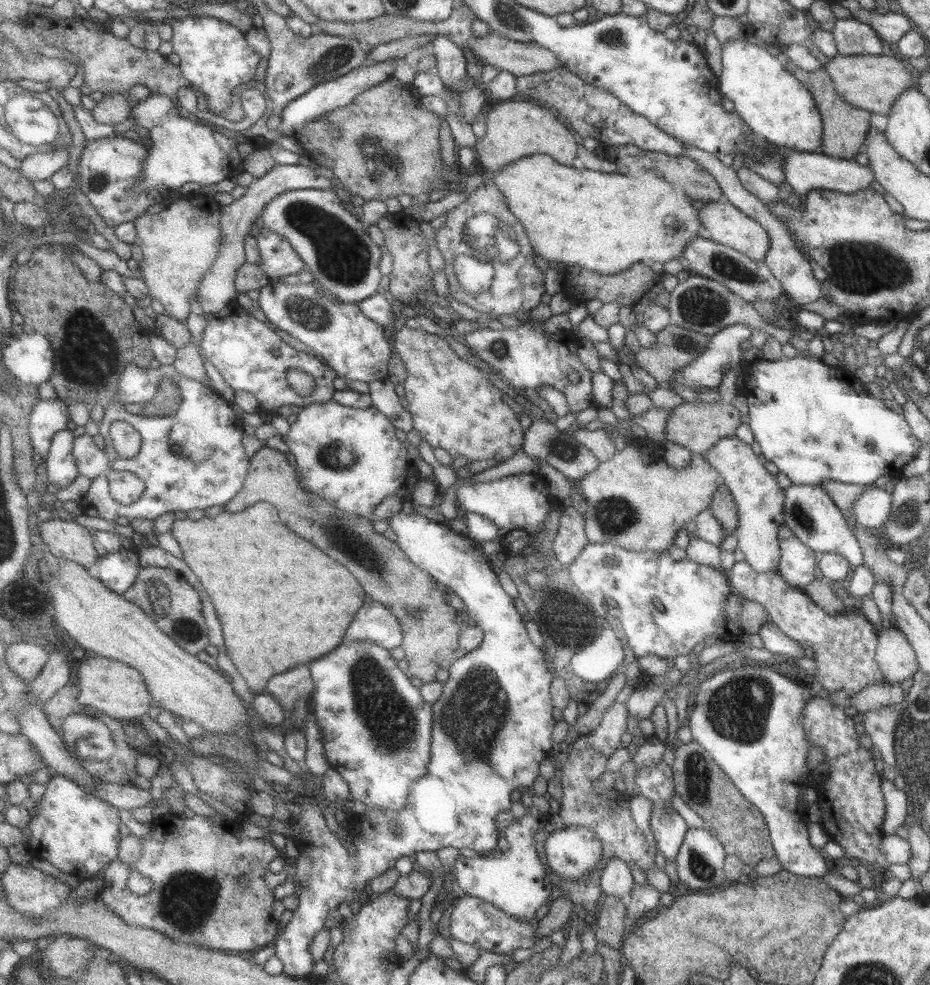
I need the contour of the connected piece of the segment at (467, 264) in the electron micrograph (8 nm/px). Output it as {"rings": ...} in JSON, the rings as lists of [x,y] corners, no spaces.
{"rings":[[[457,255],[455,270],[459,282],[471,294],[481,294],[491,288],[491,282],[496,275],[496,267],[489,261],[483,261],[473,255]]]}

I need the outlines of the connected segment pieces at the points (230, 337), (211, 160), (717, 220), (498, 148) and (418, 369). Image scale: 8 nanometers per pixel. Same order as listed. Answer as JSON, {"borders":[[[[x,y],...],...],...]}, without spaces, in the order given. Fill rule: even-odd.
{"borders":[[[[234,303],[228,310],[212,315],[201,336],[202,352],[221,373],[225,383],[233,389],[235,395],[239,392],[253,394],[266,415],[274,414],[279,407],[285,409],[288,405],[305,408],[314,403],[334,400],[336,390],[333,382],[339,376],[338,372],[330,364],[323,364],[320,356],[315,357],[311,352],[299,351],[289,346],[269,325],[251,316],[238,304]],[[273,348],[279,349],[280,355],[275,356]],[[291,369],[301,369],[313,375],[318,382],[316,392],[310,396],[296,394],[289,383]]],[[[153,93],[147,100],[132,108],[131,118],[128,120],[133,124],[133,129],[141,130],[151,140],[151,144],[147,145],[149,156],[143,166],[144,178],[130,190],[130,194],[144,194],[153,189],[169,194],[173,189],[185,186],[187,182],[209,186],[227,178],[233,180],[246,171],[237,140],[222,134],[220,128],[201,123],[187,115],[167,95]]],[[[725,200],[704,202],[703,207],[697,210],[703,234],[717,244],[723,244],[748,256],[751,260],[762,261],[769,248],[767,231],[752,218],[749,218],[737,207],[728,204]]],[[[514,99],[490,108],[487,114],[488,131],[475,146],[477,159],[488,172],[501,172],[505,166],[537,153],[548,154],[561,164],[573,166],[581,141],[575,130],[554,110],[544,104]]],[[[405,324],[396,333],[394,348],[407,368],[408,376],[403,383],[404,398],[409,412],[413,414],[413,429],[425,446],[444,449],[453,460],[496,460],[498,464],[506,462],[522,448],[526,432],[521,425],[521,416],[507,402],[503,402],[503,392],[489,382],[485,372],[459,356],[445,339],[425,329],[414,329]]]]}

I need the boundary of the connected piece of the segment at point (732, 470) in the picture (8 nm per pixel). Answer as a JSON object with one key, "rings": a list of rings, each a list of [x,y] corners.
{"rings":[[[734,437],[720,439],[710,450],[704,454],[706,462],[721,476],[724,485],[728,488],[736,506],[737,506],[737,527],[734,529],[737,535],[736,553],[742,557],[755,572],[763,573],[777,570],[780,557],[780,548],[778,546],[777,532],[784,525],[783,523],[783,498],[784,490],[781,489],[775,477],[771,476],[765,469],[764,461],[761,457],[755,456],[751,445],[744,444],[741,440]]]}

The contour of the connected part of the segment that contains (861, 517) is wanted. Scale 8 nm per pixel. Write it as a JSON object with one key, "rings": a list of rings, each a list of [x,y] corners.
{"rings":[[[882,486],[867,487],[853,501],[849,515],[844,516],[845,524],[851,530],[852,525],[879,530],[889,519],[889,509],[891,509],[891,494],[885,492]]]}

